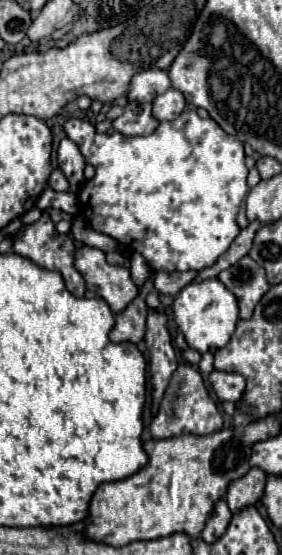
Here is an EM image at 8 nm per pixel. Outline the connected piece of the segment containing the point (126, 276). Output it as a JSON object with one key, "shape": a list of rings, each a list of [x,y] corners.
{"shape":[[[80,247],[76,251],[76,269],[86,279],[86,287],[98,293],[114,313],[120,313],[136,299],[138,287],[134,285],[130,271],[122,265],[110,265],[104,253],[94,247]]]}

